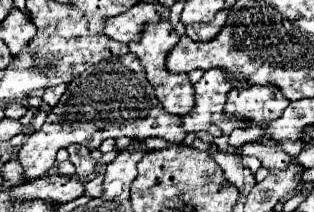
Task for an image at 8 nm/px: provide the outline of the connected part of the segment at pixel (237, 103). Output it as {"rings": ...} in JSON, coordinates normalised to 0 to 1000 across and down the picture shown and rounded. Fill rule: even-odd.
{"rings":[[[796,406],[777,425],[732,425],[713,500],[726,557],[771,557],[783,575],[860,575],[898,547],[924,472],[904,472],[879,406]]]}

